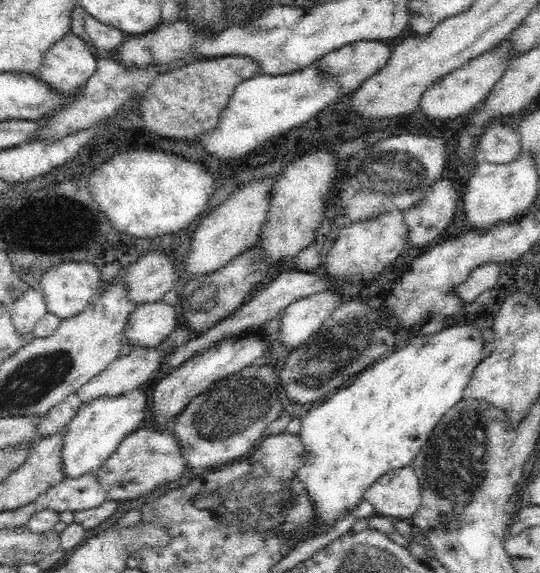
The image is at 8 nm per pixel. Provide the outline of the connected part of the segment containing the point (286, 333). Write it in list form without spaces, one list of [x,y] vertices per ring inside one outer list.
[[[335,291],[316,292],[289,304],[283,310],[280,342],[294,349],[318,332],[341,302]]]

